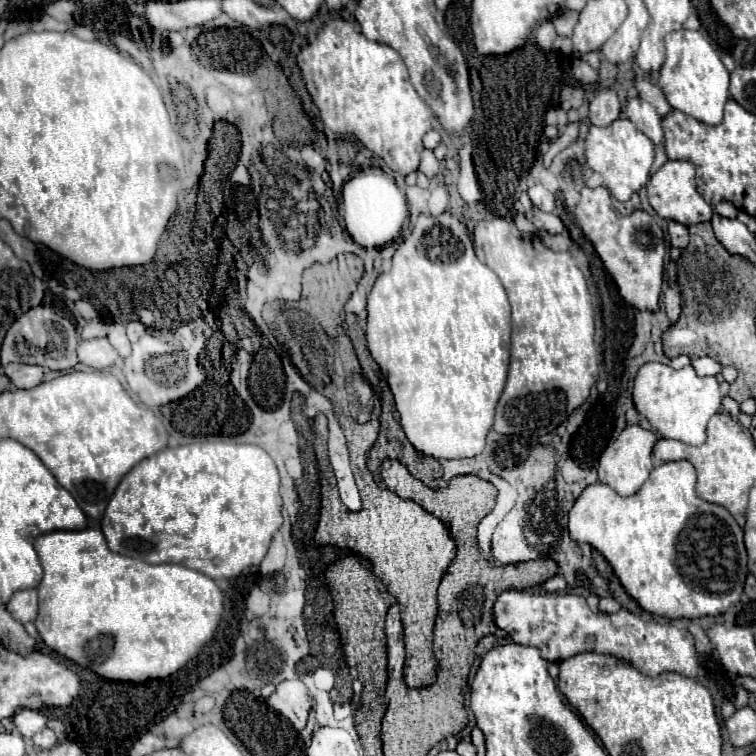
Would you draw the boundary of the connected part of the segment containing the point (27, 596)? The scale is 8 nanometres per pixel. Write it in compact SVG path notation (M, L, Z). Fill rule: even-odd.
M22 590L16 592L10 600L10 604L6 604L6 610L22 624L26 622L34 622L38 616L38 594L36 590Z

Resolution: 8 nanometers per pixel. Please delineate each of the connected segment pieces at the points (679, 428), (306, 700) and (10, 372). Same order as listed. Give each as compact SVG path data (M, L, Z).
M648 362L640 366L634 380L634 404L638 414L646 416L652 428L660 432L662 438L680 440L692 446L706 442L708 420L720 410L722 396L714 376L698 376L692 366L674 370L660 362Z
M286 680L278 684L276 692L270 696L270 706L282 712L282 716L286 716L300 732L306 728L306 720L314 708L314 698L300 680Z
M8 364L4 368L4 374L12 380L16 388L34 388L42 382L44 370L40 366L28 366L28 364Z

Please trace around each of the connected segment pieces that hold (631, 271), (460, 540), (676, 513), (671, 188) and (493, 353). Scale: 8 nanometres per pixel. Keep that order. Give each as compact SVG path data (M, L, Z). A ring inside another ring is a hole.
M584 188L582 198L574 212L576 224L582 228L584 236L594 244L594 250L598 252L600 260L604 262L606 270L614 278L620 296L638 310L656 312L660 310L660 292L664 282L664 256L666 256L666 244L664 234L656 220L636 210L630 216L620 216L610 200L610 192L600 188Z
M384 460L382 464L382 480L386 482L388 490L396 492L400 498L406 498L406 500L412 500L416 504L420 504L426 512L434 514L438 520L442 520L444 524L448 524L450 528L450 534L456 542L456 558L452 560L448 572L444 574L442 578L442 584L438 588L438 620L435 622L438 626L464 626L462 618L458 620L450 620L448 614L442 614L442 612L448 612L448 610L462 610L462 606L454 606L456 604L456 596L468 596L472 598L474 602L490 602L490 608L492 604L496 602L498 594L508 590L508 588L516 588L516 590L524 590L524 588L534 588L534 586L540 586L544 584L546 580L550 580L552 576L558 574L558 564L554 560L532 560L532 562L526 562L526 564L516 564L516 566L504 566L504 568L496 568L496 566L490 566L486 562L486 558L482 558L480 550L478 550L478 544L476 544L476 526L478 522L488 516L494 508L494 502L496 502L496 488L478 478L478 476L456 476L450 480L450 486L448 488L440 488L440 490L432 490L428 486L424 486L418 478L414 478L398 460Z
M686 460L660 462L660 466L650 472L644 486L632 496L620 496L614 488L600 482L586 486L568 516L570 538L596 548L612 564L626 592L648 614L668 618L720 616L742 596L746 578L742 528L726 508L698 498L696 468Z
M668 160L648 182L648 200L658 216L666 220L676 220L680 224L692 226L700 222L710 222L714 216L712 206L696 190L696 168L688 160Z
M452 214L420 216L412 234L398 246L392 268L378 276L368 296L366 340L394 394L400 426L418 452L452 460L484 450L510 366L510 304L498 276L476 258L464 224Z

